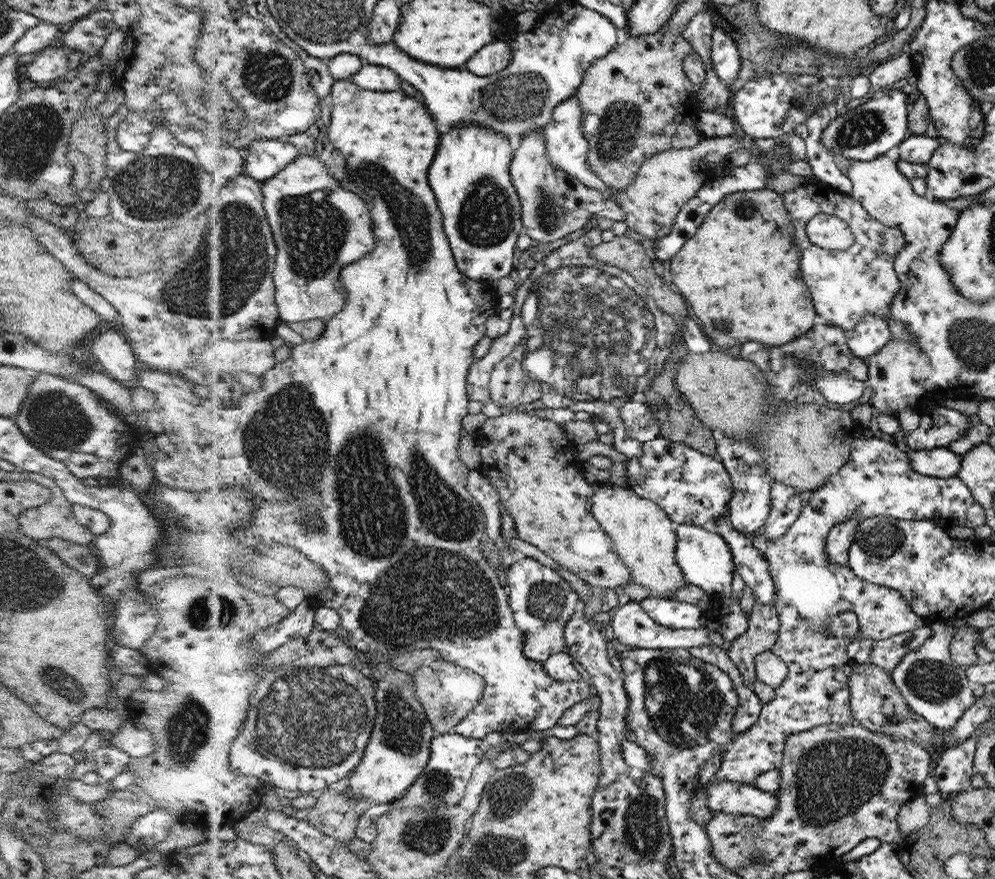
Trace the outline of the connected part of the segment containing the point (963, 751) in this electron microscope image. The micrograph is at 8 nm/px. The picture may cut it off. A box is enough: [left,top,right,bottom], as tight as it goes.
[934,731,979,795]

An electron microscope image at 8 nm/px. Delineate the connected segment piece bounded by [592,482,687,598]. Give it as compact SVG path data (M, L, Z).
M608 482L598 487L592 499L592 513L613 539L614 551L633 575L632 583L644 586L652 597L662 598L669 598L684 588L687 582L676 559L679 524L674 523L661 506L637 495L628 486Z

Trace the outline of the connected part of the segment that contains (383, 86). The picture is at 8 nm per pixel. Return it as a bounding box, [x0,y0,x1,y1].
[351,63,402,92]

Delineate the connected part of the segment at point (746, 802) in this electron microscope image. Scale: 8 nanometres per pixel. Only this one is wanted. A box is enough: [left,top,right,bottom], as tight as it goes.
[703,781,778,818]

